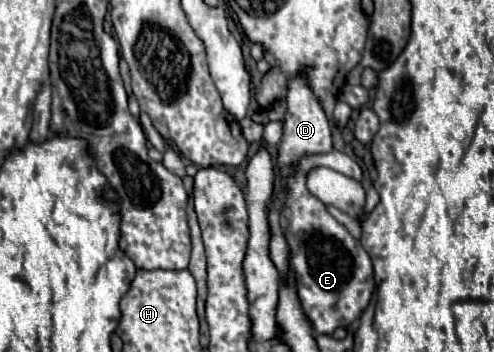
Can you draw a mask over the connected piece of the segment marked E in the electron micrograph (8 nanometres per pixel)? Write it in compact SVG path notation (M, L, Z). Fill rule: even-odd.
M332 150L328 154L304 156L292 164L292 174L286 178L286 202L280 212L280 228L290 246L290 266L296 282L296 292L306 318L316 334L332 334L338 326L346 328L360 318L374 292L372 262L362 244L350 230L336 222L326 206L306 190L306 172L312 166L326 166L344 172L354 180L362 180L362 168L344 152ZM336 304L336 310L332 306Z

